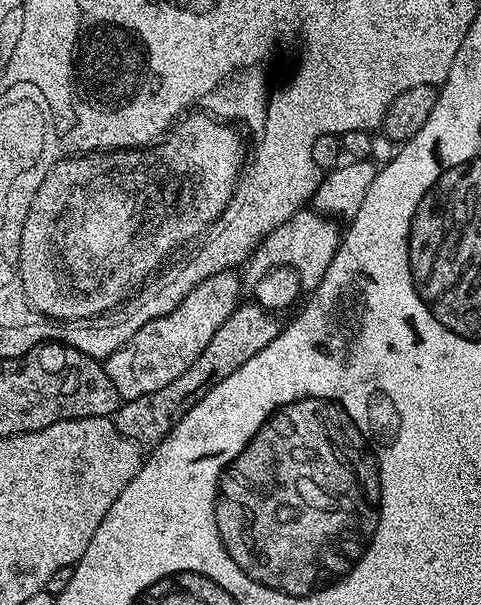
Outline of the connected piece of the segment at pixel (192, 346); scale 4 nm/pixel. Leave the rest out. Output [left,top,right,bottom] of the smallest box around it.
[104,271,242,401]

